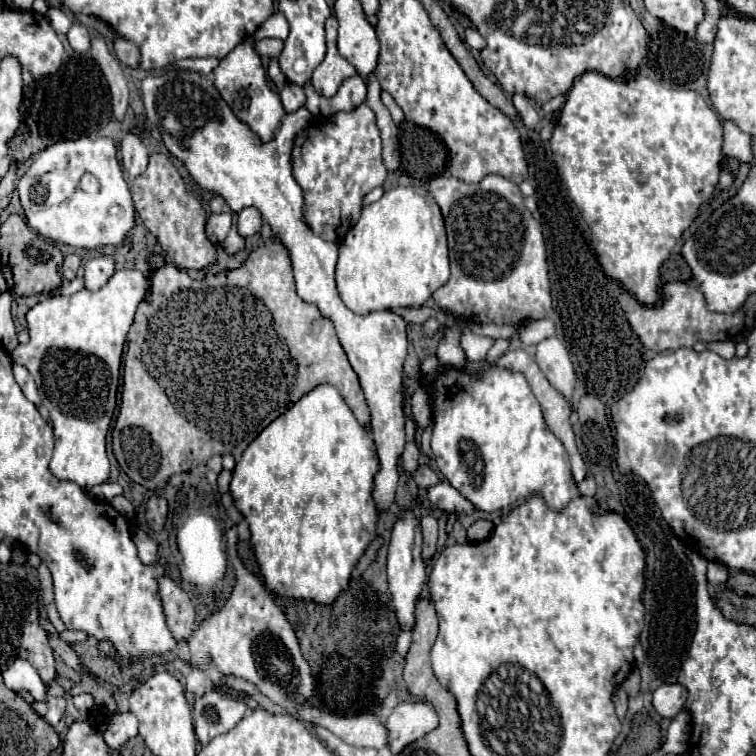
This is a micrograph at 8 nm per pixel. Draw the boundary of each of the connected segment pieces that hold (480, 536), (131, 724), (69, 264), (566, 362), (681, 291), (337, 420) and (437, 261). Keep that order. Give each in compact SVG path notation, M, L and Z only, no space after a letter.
M479 519L479 521L475 521L471 527L467 527L467 541L473 541L473 543L477 543L477 541L485 541L485 539L489 537L491 529L493 529L491 521Z
M131 711L107 717L107 729L103 731L103 739L109 747L119 749L125 741L133 739L135 735L137 735L137 717Z
M67 255L65 257L65 261L63 261L63 279L65 281L73 281L75 279L75 273L77 273L77 269L79 269L79 263L81 263L81 259L79 259L79 255Z
M547 337L537 345L535 361L543 369L551 385L559 389L559 393L563 393L567 399L571 399L575 385L575 369L571 363L569 349L557 337Z
M675 281L675 283L667 283L663 287L663 303L655 305L655 307L645 307L641 305L633 295L629 295L627 291L621 293L619 303L627 315L627 321L631 325L631 329L639 335L641 343L647 349L653 349L657 353L667 351L667 349L681 349L681 347L693 347L693 343L703 341L725 341L735 337L741 329L743 329L743 315L735 313L735 315L723 315L723 313L711 313L705 305L705 297L703 293L689 283L683 281Z
M321 383L315 389L311 389L309 393L305 393L291 409L287 409L283 415L279 415L275 421L271 421L271 425L267 425L263 429L263 433L259 433L259 437L243 451L241 461L233 469L231 497L235 501L235 507L243 513L243 517L249 523L251 545L253 545L253 549L257 549L257 563L259 563L261 575L265 577L265 585L271 591L275 591L277 595L285 595L285 597L311 599L315 603L333 603L335 601L335 597L347 587L351 569L355 567L357 559L363 555L367 545L373 541L377 511L375 511L375 503L371 499L371 489L373 489L373 475L377 471L379 471L379 459L377 459L377 451L375 451L371 433L363 425L359 425L359 421L353 417L351 409L347 407L347 403L339 395L339 391L329 383Z
M397 185L389 189L379 201L367 205L361 211L355 227L345 235L339 247L337 261L337 289L343 303L355 313L371 313L379 309L395 307L421 307L435 289L449 281L449 255L447 255L447 235L439 205L431 193L421 185Z

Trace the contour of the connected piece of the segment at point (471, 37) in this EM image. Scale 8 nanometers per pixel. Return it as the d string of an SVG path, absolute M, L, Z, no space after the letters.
M467 27L465 29L465 41L469 43L469 47L473 47L473 49L483 49L483 45L485 45L485 39L481 37L481 33L475 29L475 27Z

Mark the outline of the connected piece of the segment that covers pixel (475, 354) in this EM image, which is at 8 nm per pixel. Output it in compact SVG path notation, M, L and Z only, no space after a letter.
M465 331L461 337L461 347L467 355L467 361L483 361L487 351L493 347L493 343L495 339L479 337L479 335L473 335L471 331Z

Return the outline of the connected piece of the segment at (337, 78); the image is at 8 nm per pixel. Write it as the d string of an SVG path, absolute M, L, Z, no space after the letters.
M333 15L327 19L325 37L327 37L327 55L317 65L317 69L313 71L313 81L311 83L323 97L333 97L337 93L339 85L345 79L355 77L357 71L337 51L337 19Z

